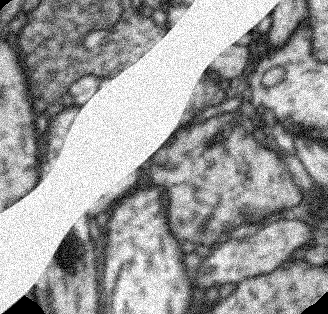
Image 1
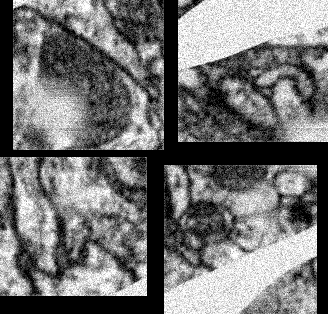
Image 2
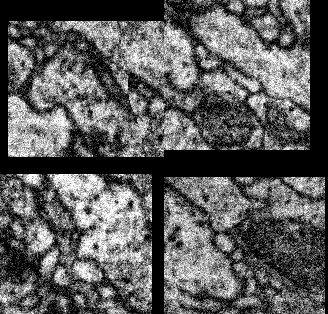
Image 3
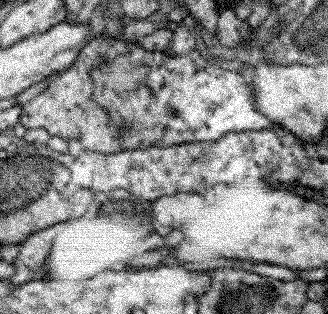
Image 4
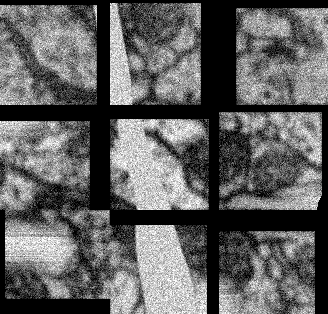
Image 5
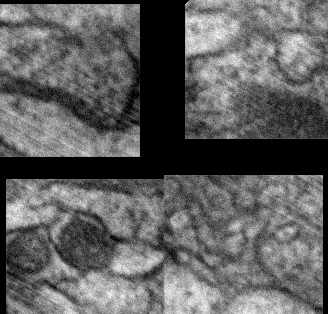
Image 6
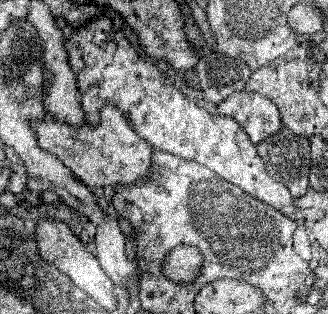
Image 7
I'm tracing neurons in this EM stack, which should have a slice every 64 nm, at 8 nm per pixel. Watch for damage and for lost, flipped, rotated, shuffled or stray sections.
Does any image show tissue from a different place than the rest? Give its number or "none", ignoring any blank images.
1

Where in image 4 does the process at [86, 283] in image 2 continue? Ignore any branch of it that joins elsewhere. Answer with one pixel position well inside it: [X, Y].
[301, 98]

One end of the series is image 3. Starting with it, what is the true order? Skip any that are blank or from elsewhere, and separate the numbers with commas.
3, 4, 6, 5, 7, 2

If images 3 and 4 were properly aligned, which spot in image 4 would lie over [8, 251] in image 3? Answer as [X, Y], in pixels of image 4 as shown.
[247, 7]

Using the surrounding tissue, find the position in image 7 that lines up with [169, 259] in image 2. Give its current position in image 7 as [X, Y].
[190, 108]

